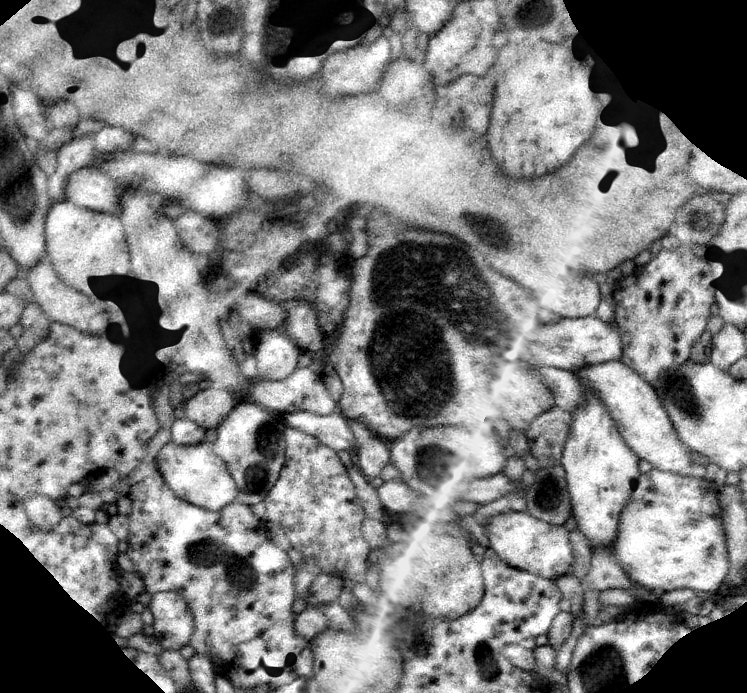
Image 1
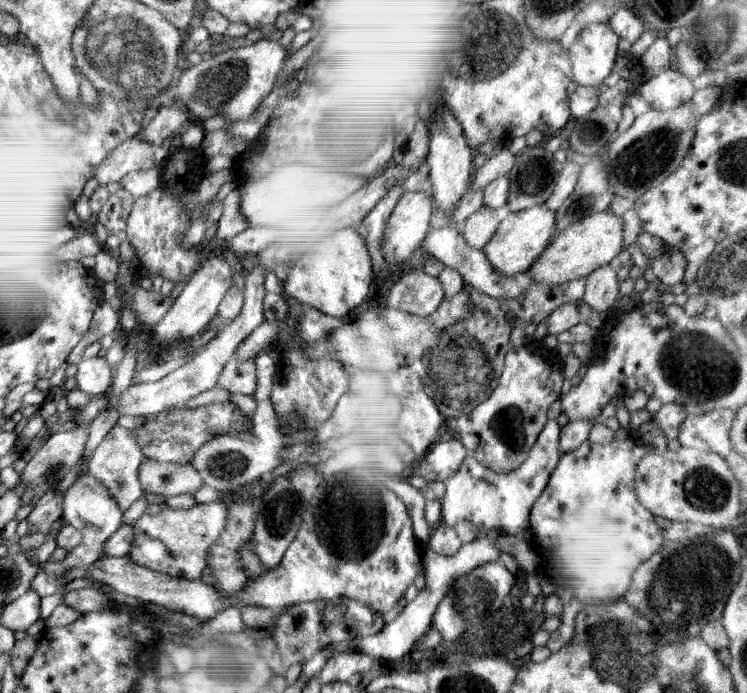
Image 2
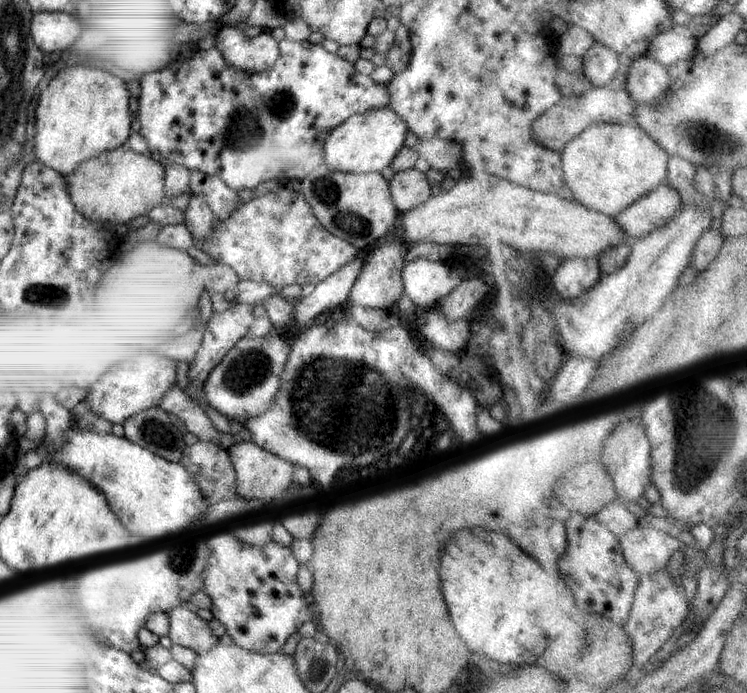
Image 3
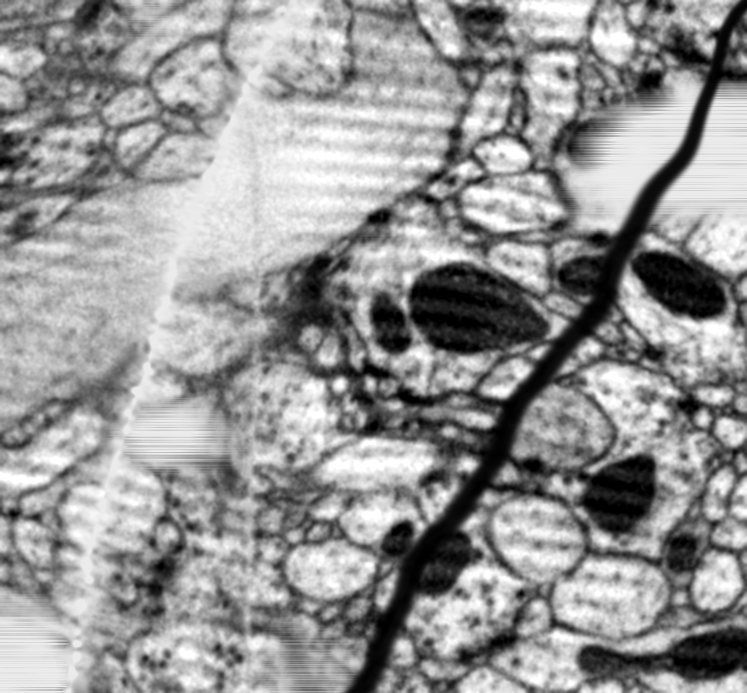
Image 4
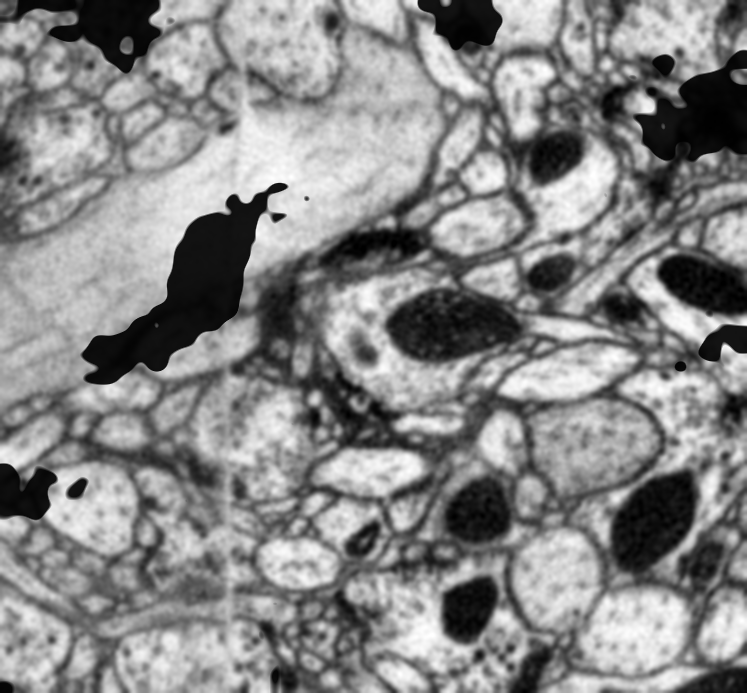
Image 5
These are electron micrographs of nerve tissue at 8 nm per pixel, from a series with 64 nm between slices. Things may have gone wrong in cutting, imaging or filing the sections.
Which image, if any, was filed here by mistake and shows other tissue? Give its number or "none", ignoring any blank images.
2

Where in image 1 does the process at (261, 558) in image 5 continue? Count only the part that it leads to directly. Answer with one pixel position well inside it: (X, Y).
(194, 473)

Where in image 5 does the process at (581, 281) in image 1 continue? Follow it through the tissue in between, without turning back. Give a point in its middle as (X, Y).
(488, 173)

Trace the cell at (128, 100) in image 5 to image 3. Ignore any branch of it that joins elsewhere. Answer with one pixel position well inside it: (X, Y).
(646, 549)

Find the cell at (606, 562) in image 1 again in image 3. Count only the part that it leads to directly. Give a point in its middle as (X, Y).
(56, 419)

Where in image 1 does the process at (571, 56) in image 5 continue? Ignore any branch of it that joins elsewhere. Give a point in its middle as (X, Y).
(727, 348)

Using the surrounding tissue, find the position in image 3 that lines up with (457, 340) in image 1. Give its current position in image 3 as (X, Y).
(354, 463)

